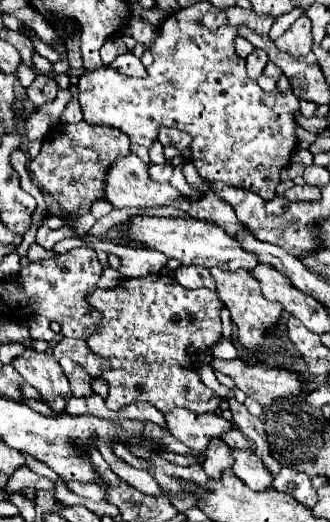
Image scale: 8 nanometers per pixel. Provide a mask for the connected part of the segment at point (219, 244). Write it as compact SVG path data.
M134 217L130 231L120 235L124 243L146 245L150 249L162 251L168 257L180 259L184 265L202 265L202 267L220 267L228 271L236 269L252 269L258 265L258 259L242 249L242 245L230 237L224 227L208 221L198 221L192 217L178 219L178 217Z

